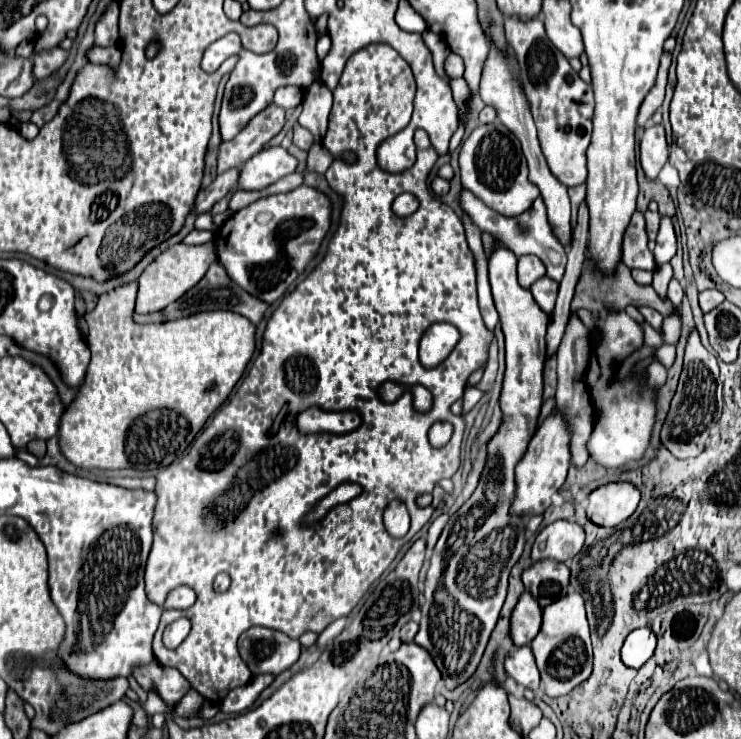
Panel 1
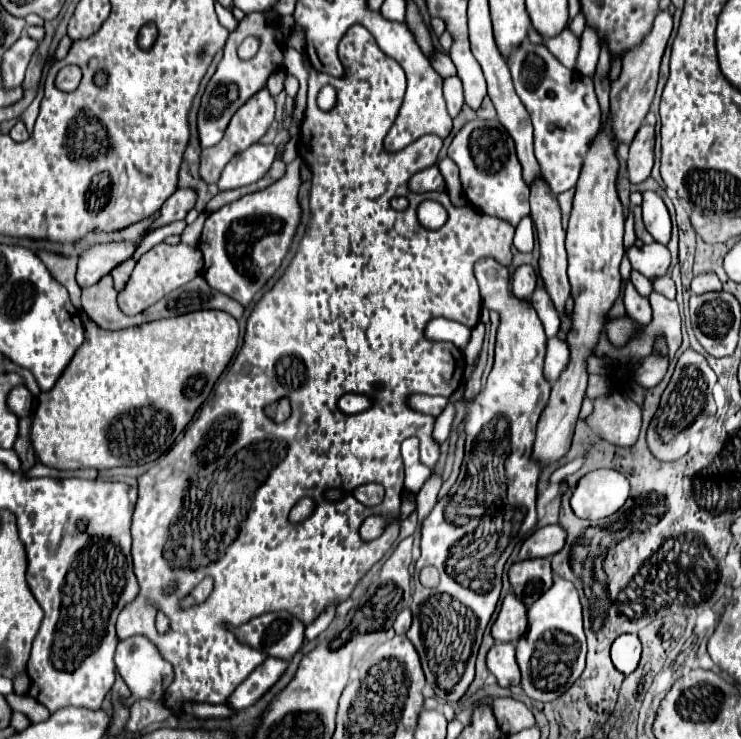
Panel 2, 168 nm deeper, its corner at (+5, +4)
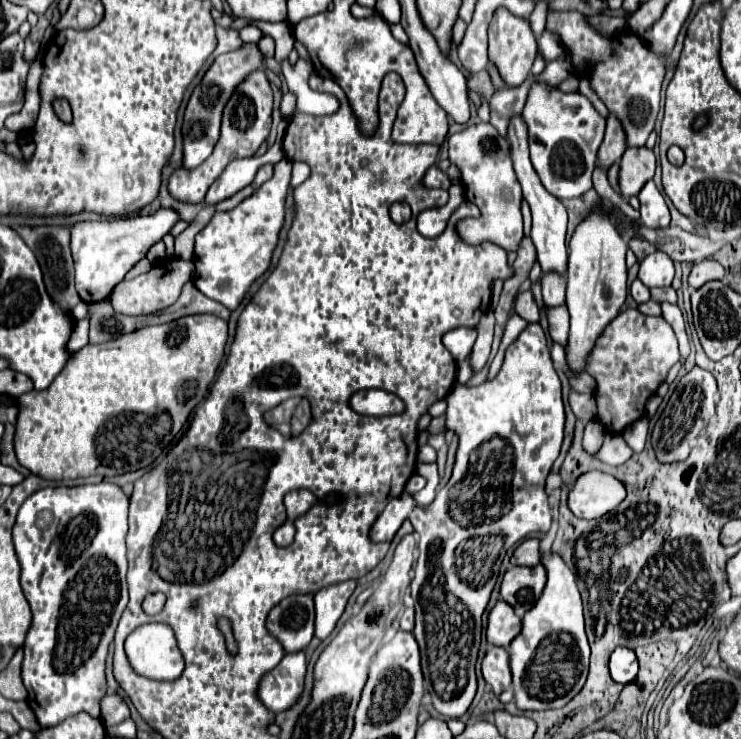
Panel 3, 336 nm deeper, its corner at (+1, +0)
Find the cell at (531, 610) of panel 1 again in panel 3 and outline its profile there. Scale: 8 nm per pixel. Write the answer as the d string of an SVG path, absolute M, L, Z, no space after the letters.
M499 599L489 613L485 635L491 645L507 647L511 639L519 633L519 627L521 627L521 619L515 615L515 611L511 611L509 603L503 603Z

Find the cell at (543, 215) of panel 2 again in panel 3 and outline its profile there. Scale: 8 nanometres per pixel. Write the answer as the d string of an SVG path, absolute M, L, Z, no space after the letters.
M543 275L543 301L545 307L559 307L565 303L565 277L563 275Z

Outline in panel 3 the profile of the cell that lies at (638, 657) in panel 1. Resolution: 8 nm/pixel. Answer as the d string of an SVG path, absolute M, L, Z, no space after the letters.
M617 647L613 653L611 653L611 659L609 659L609 673L611 677L621 683L621 685L627 685L631 683L635 677L637 677L637 657L631 649L627 647Z

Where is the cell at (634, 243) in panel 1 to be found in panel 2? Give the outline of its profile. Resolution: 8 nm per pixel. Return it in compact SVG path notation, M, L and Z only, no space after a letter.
M651 243L651 245L643 245L643 247L631 245L627 249L627 257L631 261L631 267L637 269L639 273L643 273L645 277L665 275L669 261L671 261L669 249L659 243Z

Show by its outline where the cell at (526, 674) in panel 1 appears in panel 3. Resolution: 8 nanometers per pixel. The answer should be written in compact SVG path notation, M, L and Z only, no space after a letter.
M489 647L483 663L481 663L481 673L485 683L491 685L495 695L501 695L503 689L511 685L511 671L509 671L509 655L501 647Z

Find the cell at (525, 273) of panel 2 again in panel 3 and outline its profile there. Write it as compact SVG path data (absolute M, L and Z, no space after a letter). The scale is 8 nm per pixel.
M531 291L519 293L519 297L515 301L515 313L519 317L527 319L527 323L539 323L539 307L537 307Z

